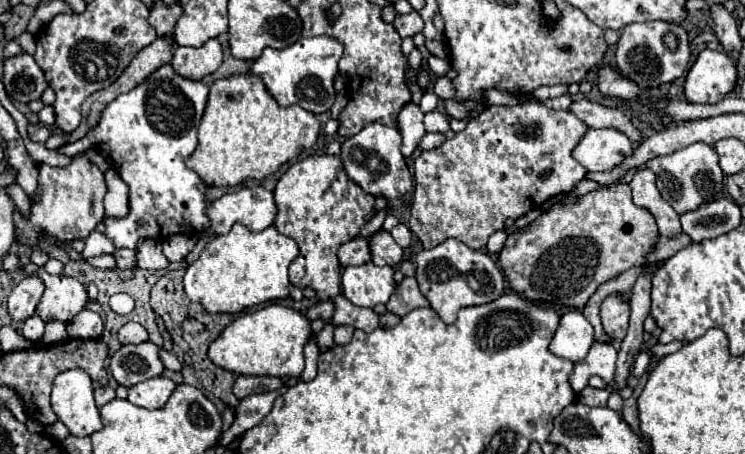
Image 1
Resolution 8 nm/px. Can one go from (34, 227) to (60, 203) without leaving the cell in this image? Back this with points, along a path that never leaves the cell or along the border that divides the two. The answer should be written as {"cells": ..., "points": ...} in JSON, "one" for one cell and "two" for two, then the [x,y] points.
{"cells":"one","points":[[49,219]]}

